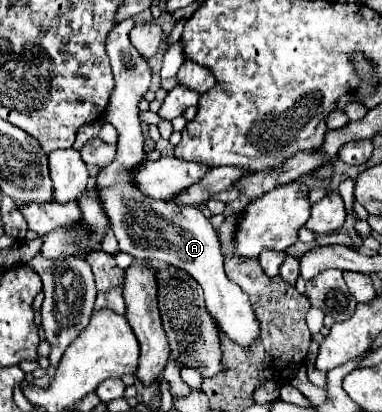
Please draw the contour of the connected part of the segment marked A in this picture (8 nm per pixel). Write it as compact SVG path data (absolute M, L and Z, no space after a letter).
M126 19L118 23L106 39L106 53L112 63L116 87L112 91L104 119L112 123L118 131L118 149L114 161L102 167L94 177L96 189L100 191L98 195L102 209L118 239L120 251L132 255L136 261L158 259L190 273L204 289L206 309L220 323L224 333L228 333L228 337L240 345L252 345L252 341L258 337L258 321L252 313L248 295L224 273L224 255L220 251L220 243L214 227L210 225L210 219L204 217L204 213L196 207L180 207L176 201L170 199L152 199L144 195L134 183L134 171L146 161L138 103L150 87L152 69L148 61L136 51L136 47L130 45L128 33L132 31L132 27L134 19Z

